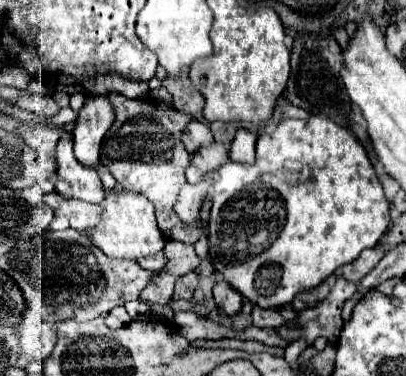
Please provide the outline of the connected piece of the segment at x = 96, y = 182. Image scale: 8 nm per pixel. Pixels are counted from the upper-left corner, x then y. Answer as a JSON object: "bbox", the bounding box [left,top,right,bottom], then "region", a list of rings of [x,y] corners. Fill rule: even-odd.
{"bbox":[55,134,105,204],"region":[[[63,134],[57,144],[57,182],[55,188],[65,198],[79,198],[99,204],[105,198],[97,170],[81,164],[73,154],[73,136]]]}

